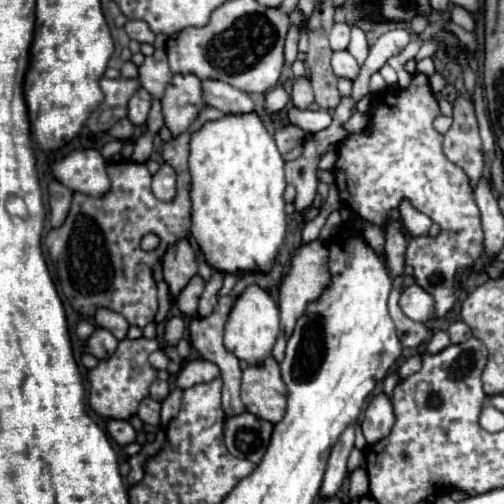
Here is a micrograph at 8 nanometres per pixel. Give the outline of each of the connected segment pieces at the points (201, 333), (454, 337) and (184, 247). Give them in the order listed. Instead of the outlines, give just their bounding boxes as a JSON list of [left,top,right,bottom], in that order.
[[189,295,245,417],[447,321,471,343],[163,239,197,299]]

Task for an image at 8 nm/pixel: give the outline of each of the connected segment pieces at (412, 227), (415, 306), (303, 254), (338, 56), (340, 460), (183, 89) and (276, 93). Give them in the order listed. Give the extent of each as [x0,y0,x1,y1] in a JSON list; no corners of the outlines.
[[399,201,431,237],[401,285,435,321],[273,241,331,361],[331,51,359,81],[317,425,355,499],[161,75,207,137],[265,85,289,113]]

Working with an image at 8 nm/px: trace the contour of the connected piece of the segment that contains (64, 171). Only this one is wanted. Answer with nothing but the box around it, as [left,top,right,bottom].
[53,149,111,197]

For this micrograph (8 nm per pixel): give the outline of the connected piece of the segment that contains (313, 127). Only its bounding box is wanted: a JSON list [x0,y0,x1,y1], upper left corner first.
[285,107,331,133]

